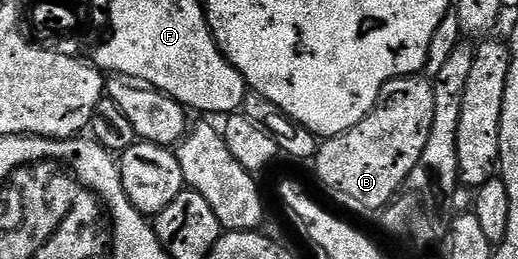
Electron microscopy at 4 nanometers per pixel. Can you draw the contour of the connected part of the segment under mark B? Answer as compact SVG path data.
M422 74L404 75L401 79L389 81L383 86L383 94L377 106L357 125L353 125L353 129L324 138L320 142L319 152L313 160L315 175L320 185L335 198L336 208L344 207L359 215L367 215L370 211L379 213L400 194L414 167L421 161L421 153L428 144L433 126L434 85L430 78L423 78Z

